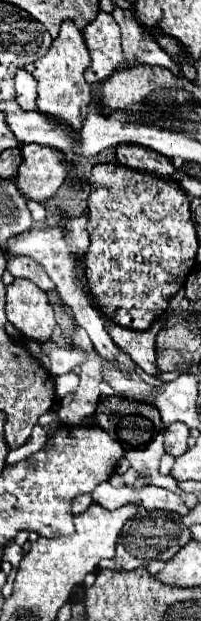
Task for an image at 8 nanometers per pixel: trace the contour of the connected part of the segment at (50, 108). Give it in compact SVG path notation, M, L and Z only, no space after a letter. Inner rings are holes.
M67 19L67 21L63 21L61 31L59 31L57 39L53 39L49 51L35 63L33 73L35 73L35 79L39 81L37 109L47 113L47 115L61 117L71 127L79 129L83 125L83 119L85 119L85 109L93 99L91 85L83 77L87 67L89 67L89 53L85 47L83 33L77 29L77 25L73 21Z

